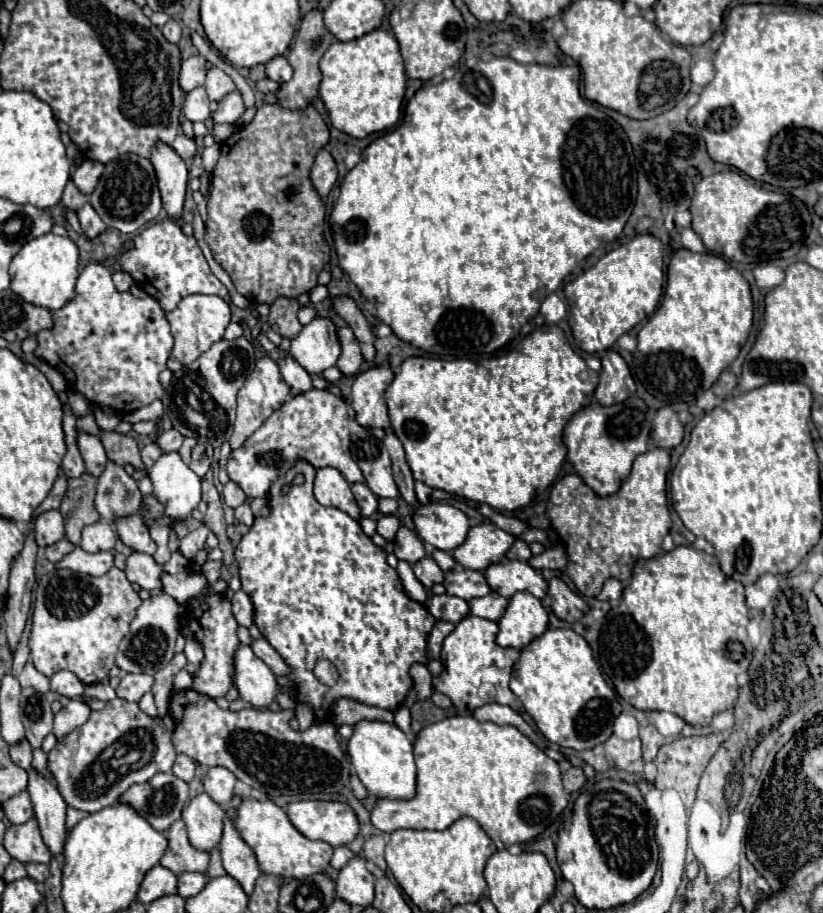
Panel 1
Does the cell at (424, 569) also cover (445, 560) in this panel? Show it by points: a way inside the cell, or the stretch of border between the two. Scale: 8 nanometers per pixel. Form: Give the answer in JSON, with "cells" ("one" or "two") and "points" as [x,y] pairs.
{"cells":"two","points":[[430,554],[432,556],[432,559],[434,559],[434,561],[438,563],[440,569],[442,569],[442,571],[445,574]]}

